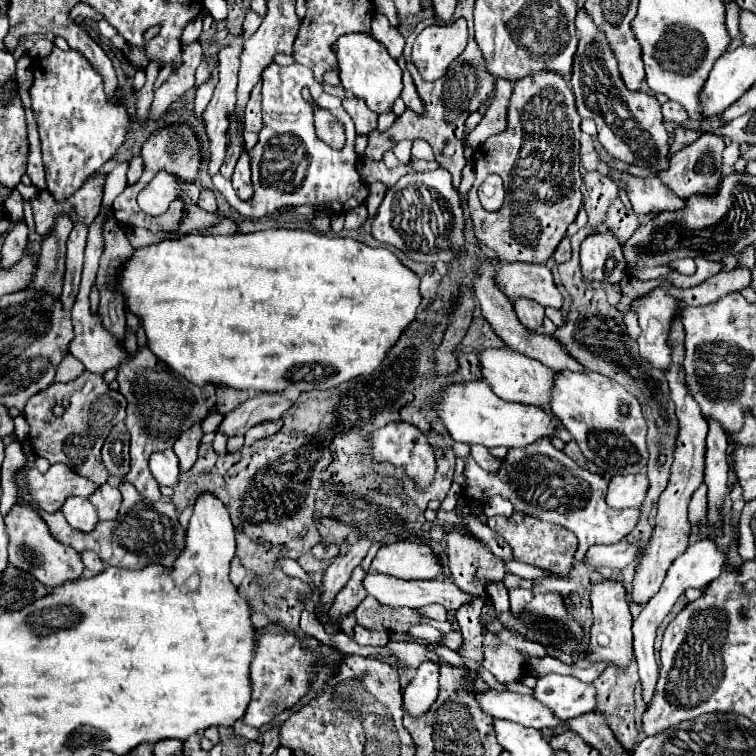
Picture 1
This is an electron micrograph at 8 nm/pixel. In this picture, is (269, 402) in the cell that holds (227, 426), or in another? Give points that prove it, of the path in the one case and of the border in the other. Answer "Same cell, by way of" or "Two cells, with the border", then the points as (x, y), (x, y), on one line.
Same cell, by way of (248, 410)

